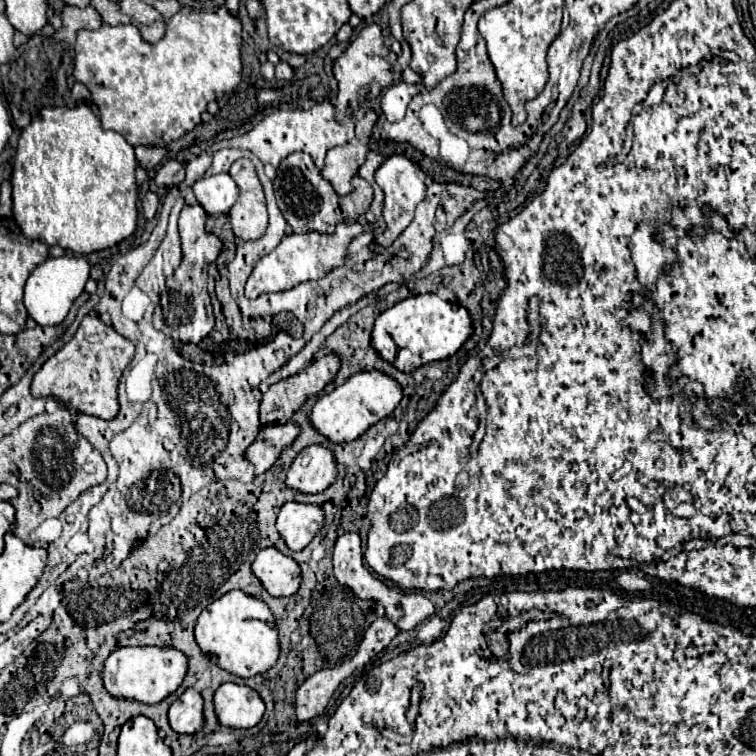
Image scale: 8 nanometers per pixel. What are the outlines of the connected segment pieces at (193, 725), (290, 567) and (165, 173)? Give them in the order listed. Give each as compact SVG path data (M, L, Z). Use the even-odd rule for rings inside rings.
M186 689L170 707L170 727L176 733L198 733L204 727L202 707L202 695L196 689Z
M276 547L262 549L252 563L252 571L272 597L290 597L302 583L298 563Z
M172 159L172 161L166 161L158 171L156 171L156 185L158 187L174 187L174 185L180 185L184 181L184 163Z

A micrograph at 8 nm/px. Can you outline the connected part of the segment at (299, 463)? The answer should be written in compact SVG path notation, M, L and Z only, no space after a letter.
M310 445L298 453L288 469L286 483L302 493L320 493L338 477L338 463L334 453L322 445Z

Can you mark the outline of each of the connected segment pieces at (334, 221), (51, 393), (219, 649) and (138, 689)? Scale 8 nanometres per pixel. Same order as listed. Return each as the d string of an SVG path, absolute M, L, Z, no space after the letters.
M292 153L288 155L280 167L278 175L274 179L274 193L278 199L278 207L286 219L286 223L294 229L294 233L306 233L306 231L318 231L318 233L332 233L338 223L354 221L360 215L364 215L372 203L372 187L362 177L352 179L354 191L346 197L340 197L332 185L322 179L318 167L314 165L312 157L308 153Z
M86 315L76 335L34 375L30 393L34 397L54 397L82 413L112 419L118 411L118 379L124 367L130 363L132 355L134 345L128 339L118 335L112 327L104 325L98 315Z
M240 589L228 591L212 605L208 605L200 613L194 633L200 649L206 655L212 655L220 669L234 673L242 679L254 677L258 673L266 673L270 667L276 665L280 657L278 629L270 607L264 601L246 595Z
M120 647L104 661L104 685L108 693L148 705L172 695L182 685L186 673L188 657L174 647Z

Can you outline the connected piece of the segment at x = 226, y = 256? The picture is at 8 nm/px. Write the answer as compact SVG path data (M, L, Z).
M210 215L208 221L206 221L206 227L208 227L208 231L212 231L212 233L222 241L222 245L224 245L224 249L222 249L222 253L220 253L220 257L218 257L216 263L226 265L226 263L232 261L234 255L236 255L236 237L234 237L234 231L232 231L232 225L230 225L228 217L226 217L226 215L220 215L220 217Z

